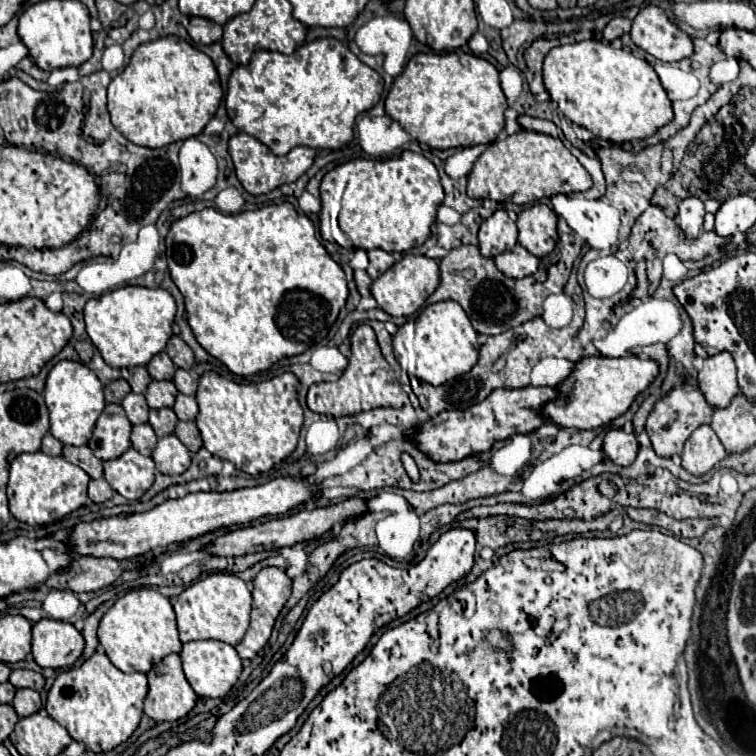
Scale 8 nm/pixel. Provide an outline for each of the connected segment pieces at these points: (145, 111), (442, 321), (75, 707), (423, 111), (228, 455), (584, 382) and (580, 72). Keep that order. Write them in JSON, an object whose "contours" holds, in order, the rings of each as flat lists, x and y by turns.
{"contours":[[[164,36,140,44,130,64,108,86,108,112,116,130,130,142,146,148,198,136,222,100,222,86,212,60,178,36]],[[444,300,430,304,409,322,414,324,414,358,408,362,406,368,400,364,409,377,416,377,432,386,440,386,470,372,472,366,478,362,478,334,458,302]],[[96,652,76,670,70,668,54,680,46,712,52,720,62,724,76,742,84,742,92,752,108,752,126,742,140,724,142,702,148,694,146,674,126,674,118,670,104,652]],[[464,52,412,56,386,96,386,114,420,144,438,150,494,142,504,130,506,108,494,64]],[[204,372,196,392,200,406,196,426,202,434,204,448,214,456,232,462,246,474,256,476,268,472,274,464,290,456,298,444,304,412,296,396,296,384,298,378,292,372,284,372,282,376,258,384,236,384,216,372]],[[638,356,582,358,576,364,574,372,558,386,560,396,544,406,544,416,548,416,552,422,564,428,576,428,576,430,594,430,606,426,632,406,636,396,654,382,658,370,660,364,656,360,650,358,642,360]],[[584,40,584,42,552,48,544,60,544,86,550,92,550,98,558,104,560,112,572,124,578,124,590,130,596,138,612,144,644,140,656,134,662,126,670,124,674,118,672,102,664,92,654,68,646,60,636,58,626,50,616,50,610,44,596,42,596,40]]]}

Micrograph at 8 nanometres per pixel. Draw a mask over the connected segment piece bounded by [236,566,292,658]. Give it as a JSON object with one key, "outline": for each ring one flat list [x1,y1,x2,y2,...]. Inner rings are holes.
{"outline":[[262,568,252,580,252,620,246,636,238,642,240,658,254,658,268,642,274,622,292,592,292,580,282,568]]}

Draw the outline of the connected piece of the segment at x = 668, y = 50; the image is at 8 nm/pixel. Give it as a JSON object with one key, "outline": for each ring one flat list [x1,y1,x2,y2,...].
{"outline":[[648,4,638,12,632,24,632,42,662,62,678,62,692,56,692,40,678,30,666,12]]}

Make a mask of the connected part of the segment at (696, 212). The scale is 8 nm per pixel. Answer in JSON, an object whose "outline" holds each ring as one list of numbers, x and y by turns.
{"outline":[[686,198,680,202,680,210,676,216,676,222,686,238,694,240,702,234,704,224,704,204,698,198]]}

